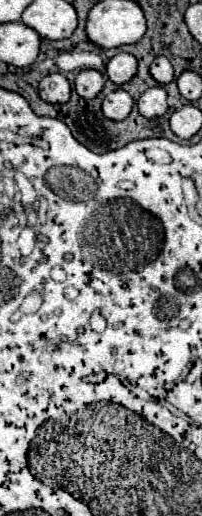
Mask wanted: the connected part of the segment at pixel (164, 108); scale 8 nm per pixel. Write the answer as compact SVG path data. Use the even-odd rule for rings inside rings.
M153 86L141 94L137 108L145 118L159 118L169 110L167 99L168 94L161 86Z

